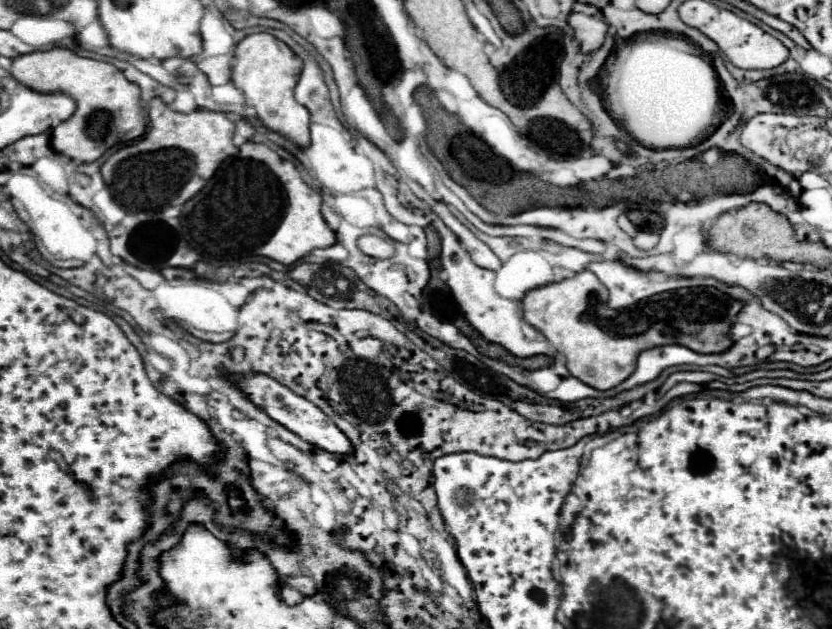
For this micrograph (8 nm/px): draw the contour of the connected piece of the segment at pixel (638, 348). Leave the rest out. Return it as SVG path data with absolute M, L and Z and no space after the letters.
M582 271L576 273L570 279L562 279L558 283L550 283L544 287L536 287L526 293L522 299L524 305L524 319L534 325L550 343L555 358L561 356L563 359L555 361L568 367L568 371L584 381L586 385L594 389L610 389L624 379L628 379L634 373L634 363L638 355L650 347L660 347L660 345L684 345L696 353L724 353L732 347L730 339L730 327L734 325L736 315L744 307L742 301L728 297L726 293L718 291L716 287L682 287L674 291L664 291L662 295L652 295L650 299L644 299L636 303L630 309L622 311L612 311L606 307L608 301L608 291L606 287L598 281L598 277L592 271Z

